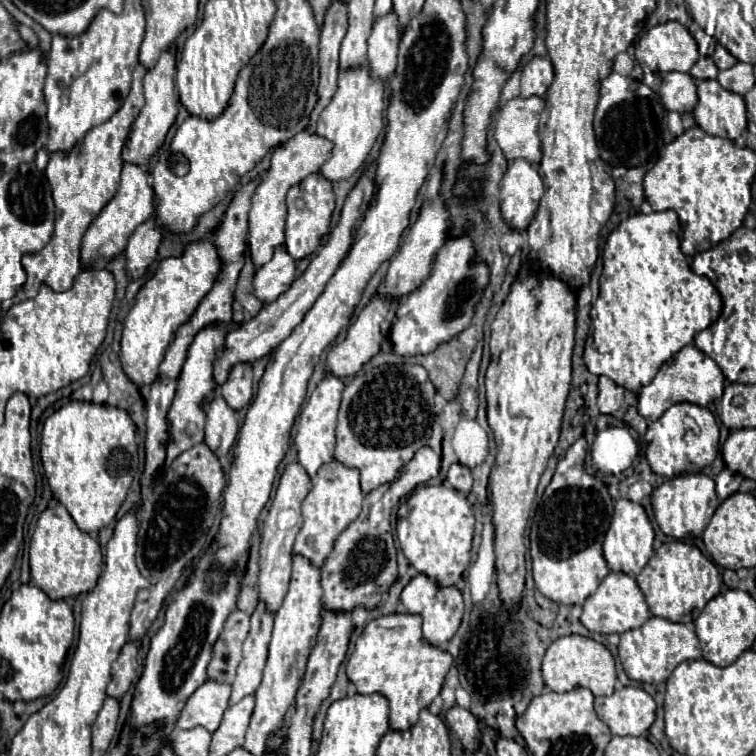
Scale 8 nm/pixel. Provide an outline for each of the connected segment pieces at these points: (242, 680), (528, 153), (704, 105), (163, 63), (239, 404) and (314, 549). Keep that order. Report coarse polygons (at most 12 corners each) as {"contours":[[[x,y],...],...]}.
{"contours":[[[258,603],[232,683],[230,705],[262,683],[272,615]],[[542,97],[502,105],[494,139],[506,159],[540,163]],[[698,81],[696,125],[736,139],[746,129],[742,95]],[[162,51],[144,75],[146,105],[122,159],[146,165],[178,115],[176,57]],[[232,367],[220,393],[230,409],[252,401],[252,367]],[[320,467],[294,553],[320,567],[360,515],[356,469]]]}

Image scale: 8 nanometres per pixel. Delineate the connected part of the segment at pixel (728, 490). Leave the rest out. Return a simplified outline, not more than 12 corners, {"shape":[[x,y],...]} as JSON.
{"shape":[[722,469],[716,481],[716,493],[724,501],[738,491],[742,475]]}

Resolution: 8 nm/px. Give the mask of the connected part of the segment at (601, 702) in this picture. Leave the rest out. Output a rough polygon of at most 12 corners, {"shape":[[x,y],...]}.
{"shape":[[642,687],[596,697],[612,735],[640,737],[656,717]]}

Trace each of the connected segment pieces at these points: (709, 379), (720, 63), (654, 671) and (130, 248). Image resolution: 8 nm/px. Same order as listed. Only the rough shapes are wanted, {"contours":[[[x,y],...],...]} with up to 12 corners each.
{"contours":[[[694,345],[660,367],[638,393],[638,413],[720,399],[724,375]],[[716,47],[712,59],[718,69],[728,69],[738,63],[722,47]],[[650,617],[620,635],[632,681],[662,683],[682,661],[702,659],[682,623]],[[154,217],[126,245],[126,271],[140,279],[156,259],[162,229]]]}

